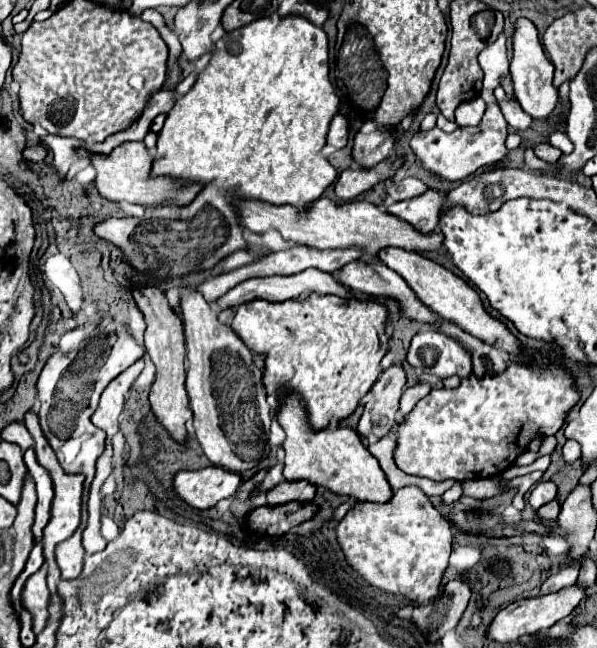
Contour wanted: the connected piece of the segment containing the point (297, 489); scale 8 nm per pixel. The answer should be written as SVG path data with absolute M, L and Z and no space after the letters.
M284 481L270 489L268 505L282 505L290 501L312 501L316 495L316 487L308 481Z

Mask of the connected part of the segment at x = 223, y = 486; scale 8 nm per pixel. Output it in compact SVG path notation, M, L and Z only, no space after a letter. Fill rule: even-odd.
M206 467L198 471L180 471L174 479L174 489L188 505L196 509L210 509L218 501L234 497L240 483L240 473L224 471L220 467Z

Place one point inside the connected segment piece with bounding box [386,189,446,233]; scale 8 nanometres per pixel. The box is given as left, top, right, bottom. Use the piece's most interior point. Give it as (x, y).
(422, 212)

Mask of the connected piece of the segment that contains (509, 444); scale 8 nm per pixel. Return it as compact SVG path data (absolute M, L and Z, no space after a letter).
M508 363L506 371L498 375L476 377L474 373L460 381L456 389L432 389L424 399L420 399L414 409L394 425L396 431L396 465L418 477L428 477L432 481L466 481L466 479L488 479L500 475L508 469L516 457L520 457L534 437L556 435L566 421L570 409L578 403L580 391L576 387L574 375L560 365L546 363L542 367L518 363Z

